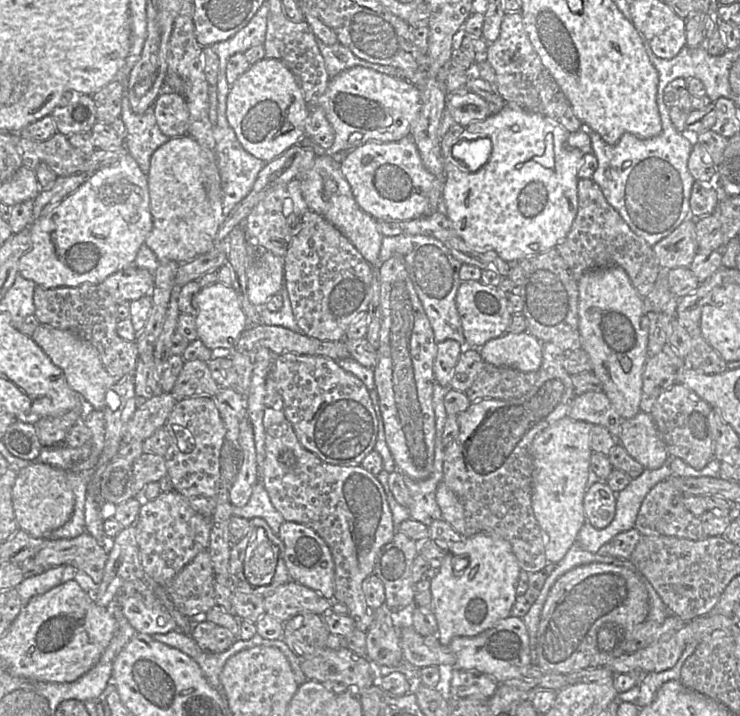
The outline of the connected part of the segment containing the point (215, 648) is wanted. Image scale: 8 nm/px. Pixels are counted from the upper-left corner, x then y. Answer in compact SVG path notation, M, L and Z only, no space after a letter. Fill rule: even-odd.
M206 619L194 624L189 635L203 651L209 653L225 651L235 640L226 628L209 622Z

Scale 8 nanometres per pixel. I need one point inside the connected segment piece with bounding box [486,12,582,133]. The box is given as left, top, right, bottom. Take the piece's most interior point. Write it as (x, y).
(522, 80)

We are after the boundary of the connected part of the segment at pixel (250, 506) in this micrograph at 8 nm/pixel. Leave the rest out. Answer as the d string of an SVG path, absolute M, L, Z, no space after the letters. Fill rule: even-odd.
M260 479L254 485L250 499L245 506L236 507L232 505L232 514L248 520L260 517L267 522L277 536L280 526L285 521L281 513L272 504L269 494Z

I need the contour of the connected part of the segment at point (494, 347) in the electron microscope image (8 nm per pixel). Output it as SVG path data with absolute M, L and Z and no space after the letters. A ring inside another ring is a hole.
M524 331L505 333L485 343L479 352L484 362L521 372L537 372L542 362L542 343Z

